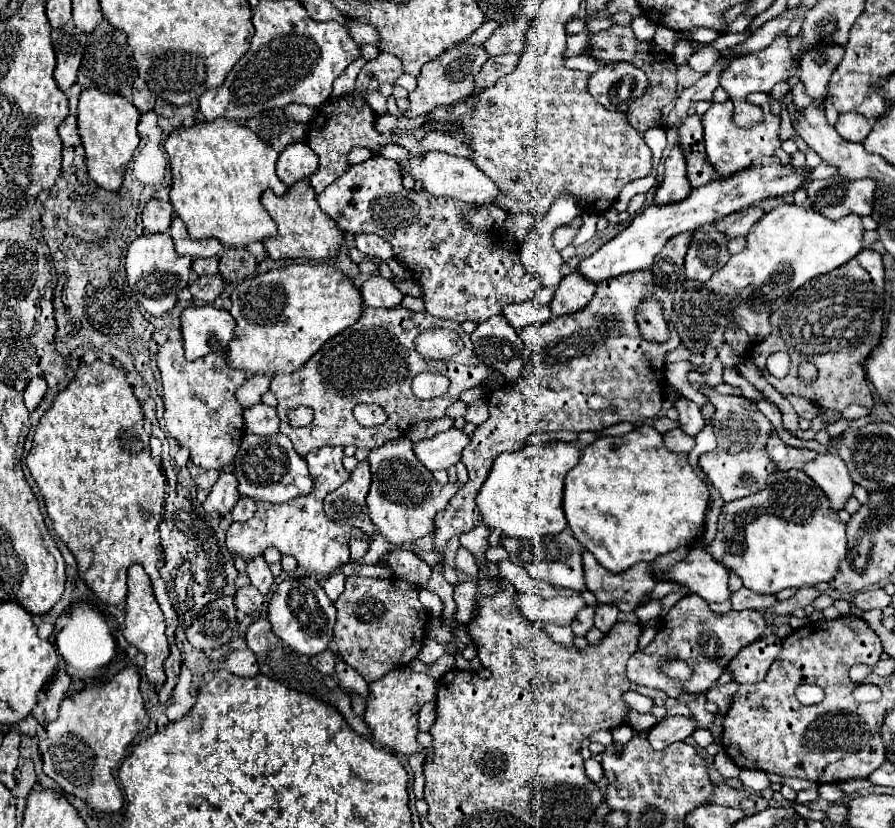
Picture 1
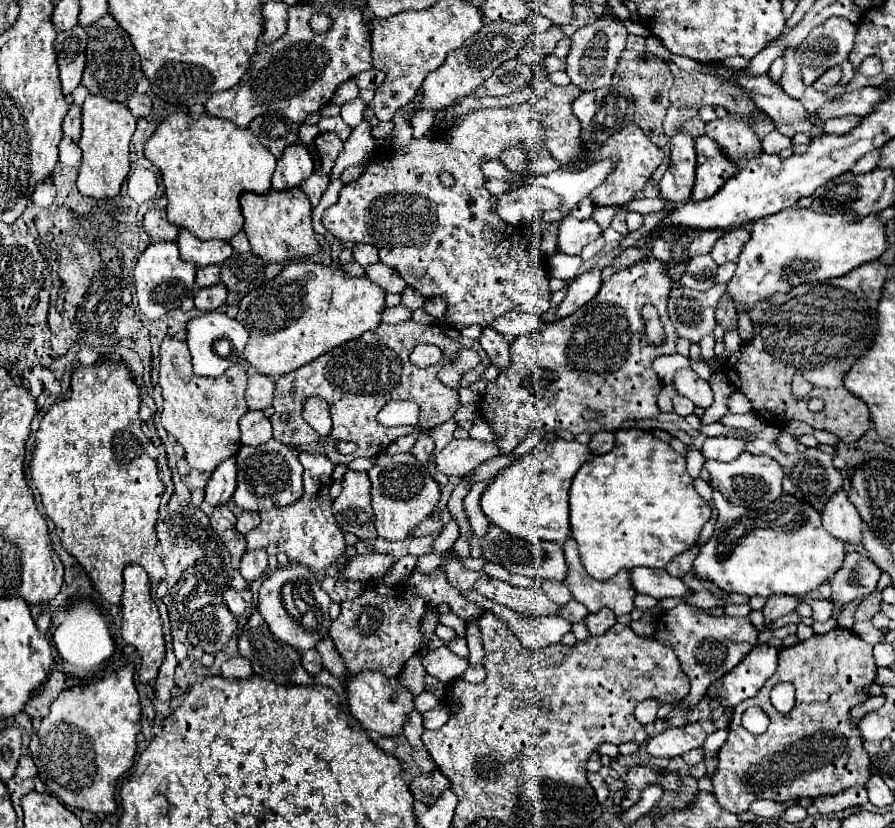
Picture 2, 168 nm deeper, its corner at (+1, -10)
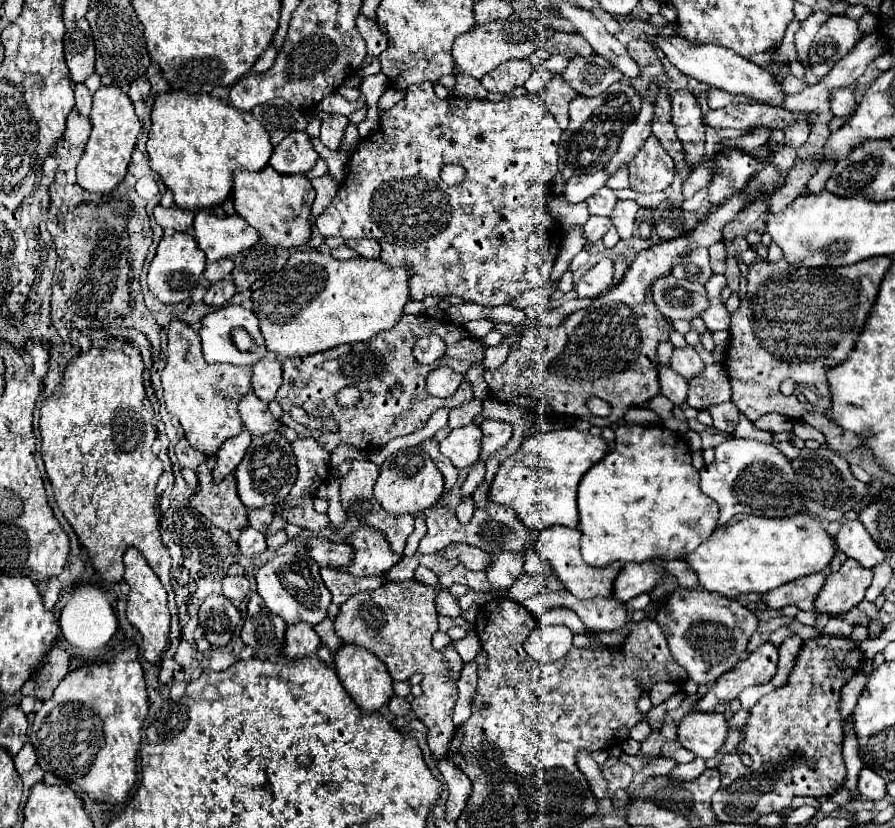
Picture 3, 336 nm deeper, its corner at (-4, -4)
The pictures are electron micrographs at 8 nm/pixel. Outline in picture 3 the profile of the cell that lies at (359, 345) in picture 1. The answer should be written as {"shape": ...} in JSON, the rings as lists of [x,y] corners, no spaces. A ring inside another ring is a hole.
{"shape":[[[423,314],[401,316],[401,320],[391,330],[379,332],[373,340],[365,340],[359,344],[343,344],[319,354],[285,360],[283,384],[275,396],[275,400],[283,408],[281,424],[293,428],[299,434],[299,438],[315,438],[329,452],[333,452],[341,444],[355,446],[363,452],[375,452],[397,436],[405,436],[415,430],[421,430],[427,424],[429,416],[439,408],[445,408],[445,406],[457,408],[463,402],[473,400],[473,390],[467,380],[463,380],[457,392],[449,398],[431,396],[425,390],[425,380],[429,372],[441,366],[449,366],[459,374],[467,374],[473,364],[483,360],[485,350],[487,350],[485,342],[473,338],[463,326],[457,326],[447,318],[431,318]],[[433,328],[435,328],[435,334],[445,340],[447,348],[439,362],[431,366],[423,366],[417,360],[413,360],[413,344],[417,342],[419,336],[431,334]],[[347,386],[355,386],[361,390],[361,400],[349,408],[339,406],[335,400],[335,394]],[[293,404],[299,404],[313,418],[337,420],[339,432],[333,434],[325,428],[311,430],[295,422],[289,416],[289,406]]]}

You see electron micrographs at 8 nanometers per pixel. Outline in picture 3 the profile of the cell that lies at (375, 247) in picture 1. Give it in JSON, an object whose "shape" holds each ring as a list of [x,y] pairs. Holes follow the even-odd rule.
{"shape":[[[347,240],[347,246],[351,246],[353,250],[359,252],[359,256],[363,258],[379,258],[379,252],[381,252],[381,246],[377,240]]]}

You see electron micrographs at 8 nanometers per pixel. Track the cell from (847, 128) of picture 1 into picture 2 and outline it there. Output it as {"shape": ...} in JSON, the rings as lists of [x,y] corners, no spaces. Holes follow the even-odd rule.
{"shape":[[[840,116],[840,118],[832,118],[824,124],[824,132],[826,134],[844,134],[850,132],[850,128],[854,128],[860,122],[860,116]]]}

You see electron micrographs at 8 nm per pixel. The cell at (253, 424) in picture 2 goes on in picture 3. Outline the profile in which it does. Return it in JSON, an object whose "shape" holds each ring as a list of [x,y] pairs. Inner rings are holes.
{"shape":[[[247,394],[241,404],[239,404],[239,412],[241,412],[241,420],[243,426],[253,434],[253,436],[261,436],[267,434],[271,430],[279,430],[281,422],[275,420],[267,408],[265,402],[261,402],[255,394]]]}

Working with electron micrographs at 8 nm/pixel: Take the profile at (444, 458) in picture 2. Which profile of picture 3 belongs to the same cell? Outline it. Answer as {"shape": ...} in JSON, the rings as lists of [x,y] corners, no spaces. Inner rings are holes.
{"shape":[[[469,424],[463,428],[451,430],[451,434],[439,444],[441,454],[451,460],[453,466],[465,468],[477,462],[481,452],[483,434],[477,424]]]}

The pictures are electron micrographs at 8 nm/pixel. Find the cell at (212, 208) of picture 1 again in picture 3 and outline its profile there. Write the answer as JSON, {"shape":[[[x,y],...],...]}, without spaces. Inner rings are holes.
{"shape":[[[169,92],[159,94],[153,104],[151,112],[151,130],[147,140],[147,154],[149,164],[155,168],[155,172],[161,176],[165,184],[173,190],[175,206],[181,210],[211,210],[219,204],[223,204],[231,190],[233,190],[233,174],[237,170],[263,170],[269,164],[269,156],[273,154],[273,144],[269,142],[269,134],[265,134],[265,128],[261,122],[257,122],[249,112],[233,110],[227,106],[225,100],[213,98],[209,94],[197,94],[191,96],[187,92]]]}

